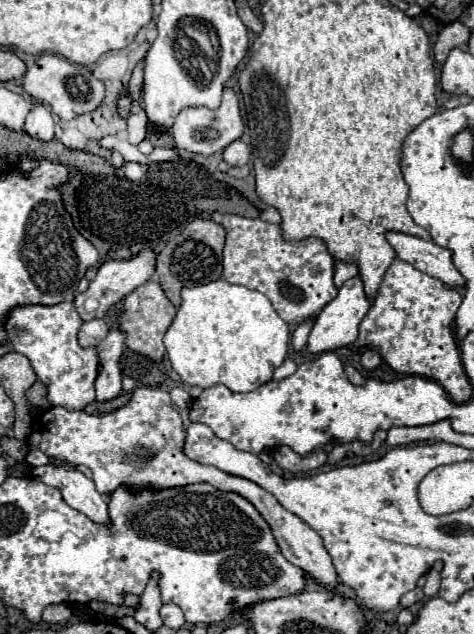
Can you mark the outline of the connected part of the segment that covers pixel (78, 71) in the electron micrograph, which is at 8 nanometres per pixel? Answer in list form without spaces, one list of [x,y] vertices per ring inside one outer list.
[[[41,54],[39,56],[39,60],[23,76],[23,90],[29,96],[33,96],[35,100],[39,100],[41,104],[51,106],[51,110],[61,120],[73,120],[85,112],[95,110],[105,96],[103,82],[95,80],[89,70],[85,70],[79,64],[71,64],[69,60],[55,56],[55,54]]]

